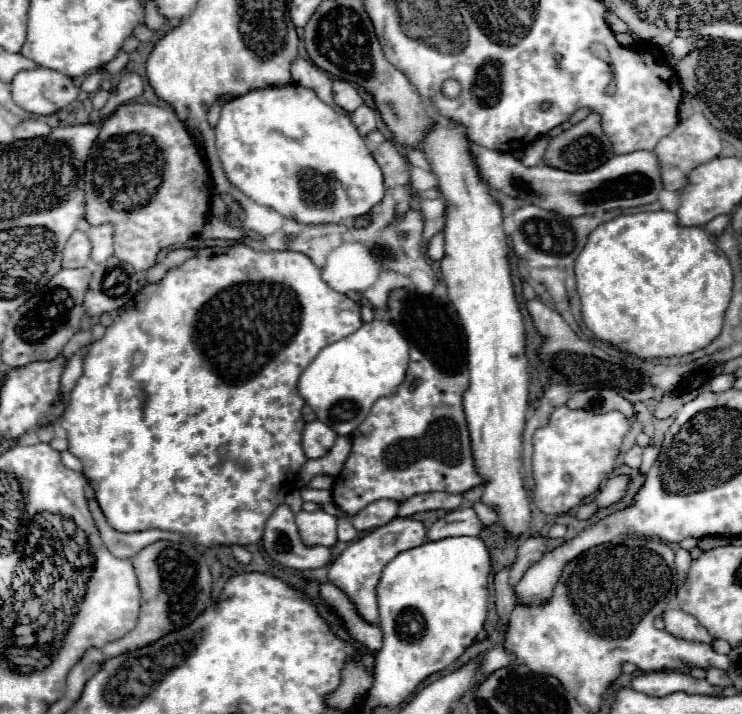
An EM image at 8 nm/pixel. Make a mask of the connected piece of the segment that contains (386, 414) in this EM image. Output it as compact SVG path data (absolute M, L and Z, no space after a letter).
M412 349L404 383L400 383L394 395L380 397L372 405L364 423L360 423L360 427L352 431L350 455L332 487L334 503L346 515L358 515L366 505L378 499L394 499L402 503L418 493L430 493L430 491L464 493L472 487L482 485L482 477L474 469L470 435L462 411L462 393L466 391L466 387L468 387L466 373L446 375L424 353Z

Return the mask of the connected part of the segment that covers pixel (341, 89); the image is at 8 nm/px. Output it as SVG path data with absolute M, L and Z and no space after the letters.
M336 79L336 81L332 83L332 95L334 95L336 107L344 109L346 113L350 113L350 111L354 111L356 107L362 105L362 97L358 95L356 87L354 87L352 83L348 83L348 81Z

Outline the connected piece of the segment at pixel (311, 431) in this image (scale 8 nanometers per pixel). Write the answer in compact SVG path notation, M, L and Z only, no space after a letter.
M320 421L306 423L304 433L302 433L302 449L304 449L304 453L306 453L308 459L322 457L334 445L336 437L338 435L328 425L324 425Z

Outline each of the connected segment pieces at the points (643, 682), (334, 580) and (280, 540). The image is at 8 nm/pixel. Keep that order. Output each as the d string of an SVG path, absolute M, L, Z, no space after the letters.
M652 671L640 673L632 679L632 689L642 691L652 697L664 697L668 693L696 693L696 695L712 695L720 697L722 687L710 685L706 679L696 679L684 671Z
M396 517L390 523L366 533L362 539L352 541L332 563L328 569L328 583L336 585L346 597L354 603L358 615L376 625L378 623L378 603L376 603L376 583L380 581L382 569L402 551L420 547L426 541L426 527L412 517Z
M280 505L270 515L264 527L262 547L270 555L270 559L296 571L318 569L330 563L328 547L308 547L302 543L294 523L294 513L288 509L288 505Z

